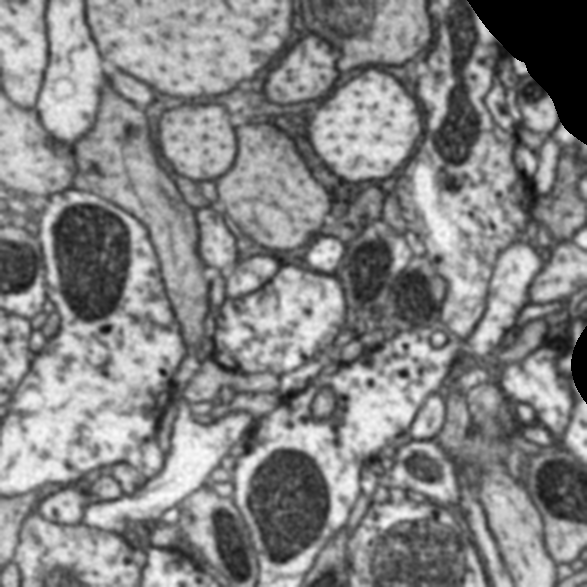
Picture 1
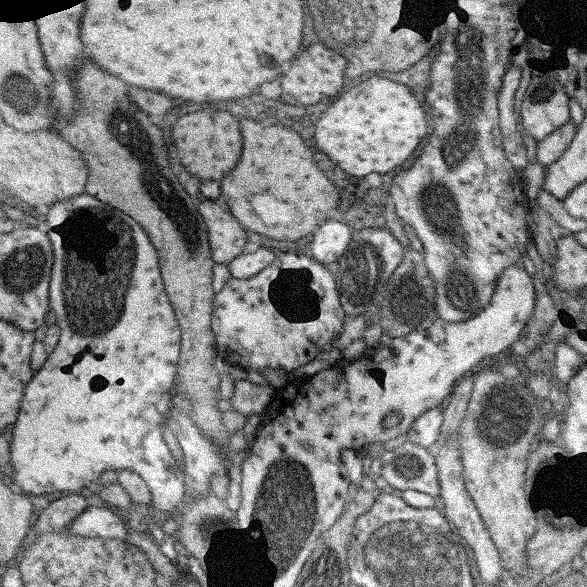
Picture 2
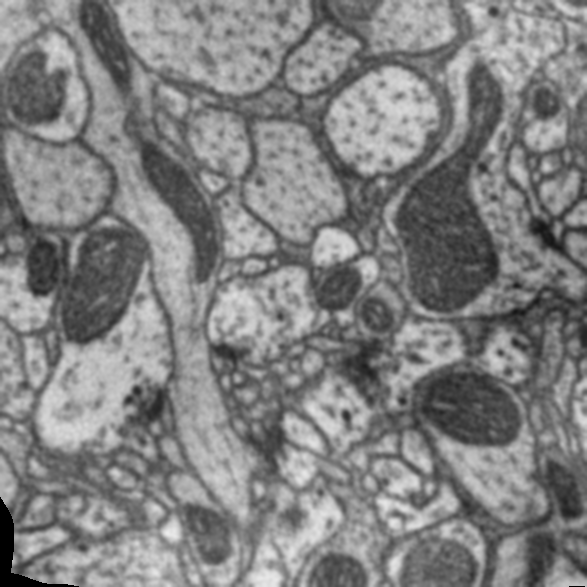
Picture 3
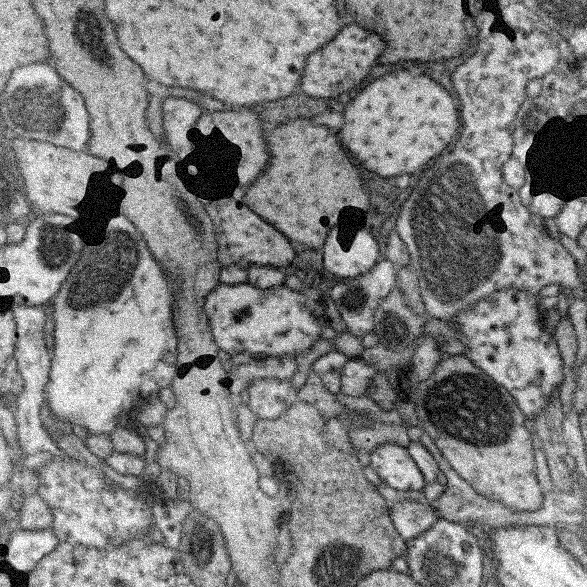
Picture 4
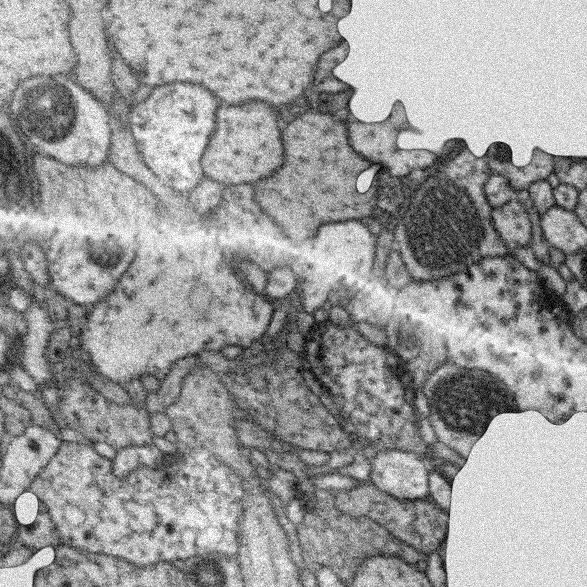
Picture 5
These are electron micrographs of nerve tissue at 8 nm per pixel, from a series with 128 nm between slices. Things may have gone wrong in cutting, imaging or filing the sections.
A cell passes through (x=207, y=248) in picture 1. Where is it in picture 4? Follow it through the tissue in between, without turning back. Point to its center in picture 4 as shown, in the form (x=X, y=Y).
(x=245, y=239)

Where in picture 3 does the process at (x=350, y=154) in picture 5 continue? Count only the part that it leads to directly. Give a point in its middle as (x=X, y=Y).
(x=296, y=187)

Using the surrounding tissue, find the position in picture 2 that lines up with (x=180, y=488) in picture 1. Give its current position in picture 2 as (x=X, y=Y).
(x=188, y=502)

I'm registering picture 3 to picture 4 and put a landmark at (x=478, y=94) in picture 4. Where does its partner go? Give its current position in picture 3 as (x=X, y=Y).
(x=479, y=86)

